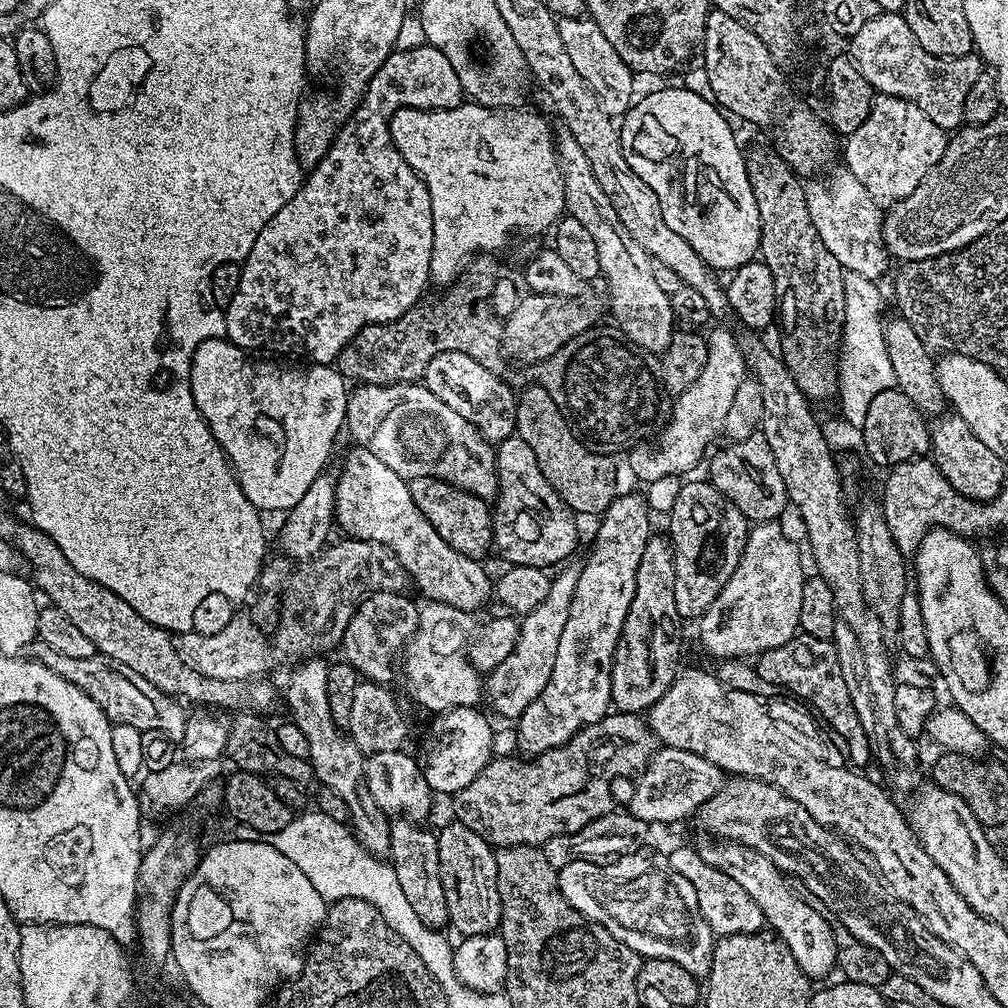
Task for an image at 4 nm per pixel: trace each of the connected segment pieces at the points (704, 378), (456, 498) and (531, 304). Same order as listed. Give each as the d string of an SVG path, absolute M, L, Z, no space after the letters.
M718 326L707 333L707 360L697 381L675 399L669 413L669 420L659 433L657 442L645 442L629 449L628 466L642 484L666 478L682 476L692 469L704 456L710 442L720 436L724 429L727 411L734 402L735 391L745 380L747 368L741 356L739 341L724 326Z
M438 478L410 480L408 489L410 498L414 498L414 506L418 506L422 514L426 514L426 522L430 522L434 530L438 530L438 538L442 538L446 546L458 550L458 554L466 554L472 560L485 559L488 548L490 552L493 547L492 512L489 501Z
M524 294L518 302L518 310L503 321L503 351L509 357L521 360L529 366L550 358L566 342L597 323L596 308L592 304L583 304L583 299L550 294Z

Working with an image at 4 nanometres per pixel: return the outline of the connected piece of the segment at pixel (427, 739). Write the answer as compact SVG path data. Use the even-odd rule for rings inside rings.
M479 707L451 708L431 717L432 725L424 736L424 749L418 752L420 769L433 793L462 791L493 759L492 734L494 724L480 713Z

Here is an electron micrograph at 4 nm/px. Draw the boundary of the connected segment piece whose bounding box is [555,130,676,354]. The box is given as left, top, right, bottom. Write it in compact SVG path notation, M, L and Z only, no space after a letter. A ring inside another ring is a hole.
M567 131L555 137L556 155L559 158L560 173L563 174L564 207L567 215L577 218L589 231L597 245L601 279L605 280L610 296L610 308L615 325L628 338L643 349L662 354L669 348L670 338L676 331L672 299L659 285L656 285L652 270L652 258L642 246L631 238L626 226L619 221L614 206L590 167L578 142Z

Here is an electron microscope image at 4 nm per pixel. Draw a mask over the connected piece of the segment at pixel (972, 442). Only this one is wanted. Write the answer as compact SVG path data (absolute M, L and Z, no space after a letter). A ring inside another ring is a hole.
M944 414L931 425L930 456L942 478L946 478L946 482L950 482L950 486L966 498L992 500L1002 490L1002 482L1006 478L1005 460L998 458L994 450L988 449L960 416Z

